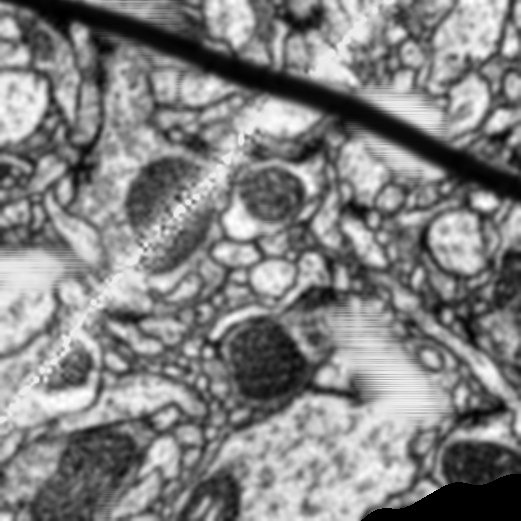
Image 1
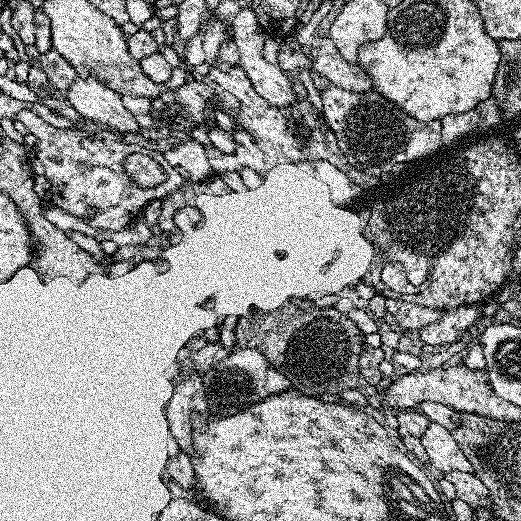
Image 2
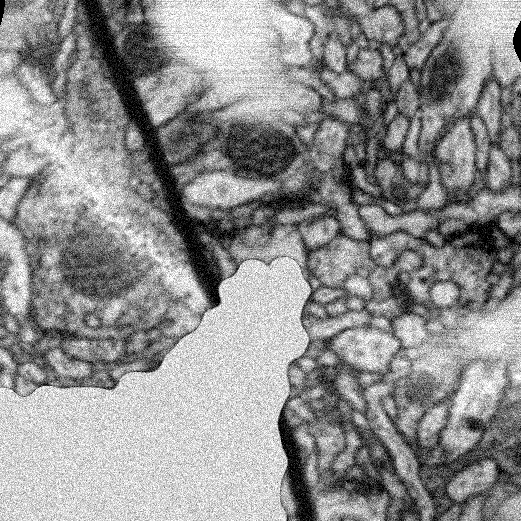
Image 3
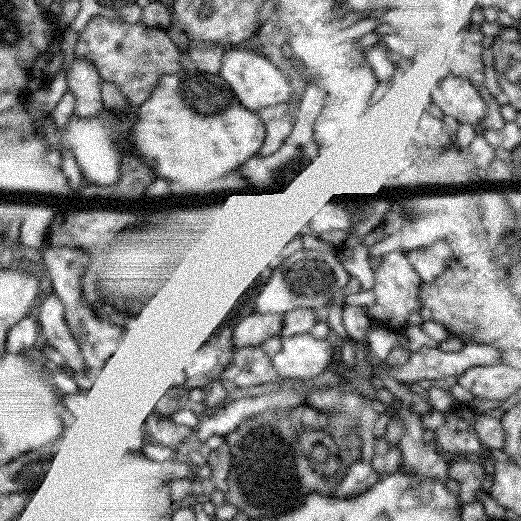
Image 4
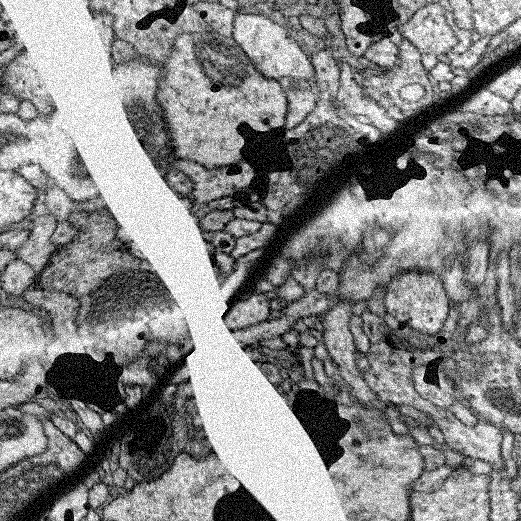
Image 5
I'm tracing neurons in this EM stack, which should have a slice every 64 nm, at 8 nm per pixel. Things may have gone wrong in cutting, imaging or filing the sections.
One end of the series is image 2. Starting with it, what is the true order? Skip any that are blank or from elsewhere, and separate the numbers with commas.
2, 1, 3, 4, 5

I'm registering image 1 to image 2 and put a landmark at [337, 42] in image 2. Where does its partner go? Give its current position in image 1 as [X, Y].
[249, 40]

